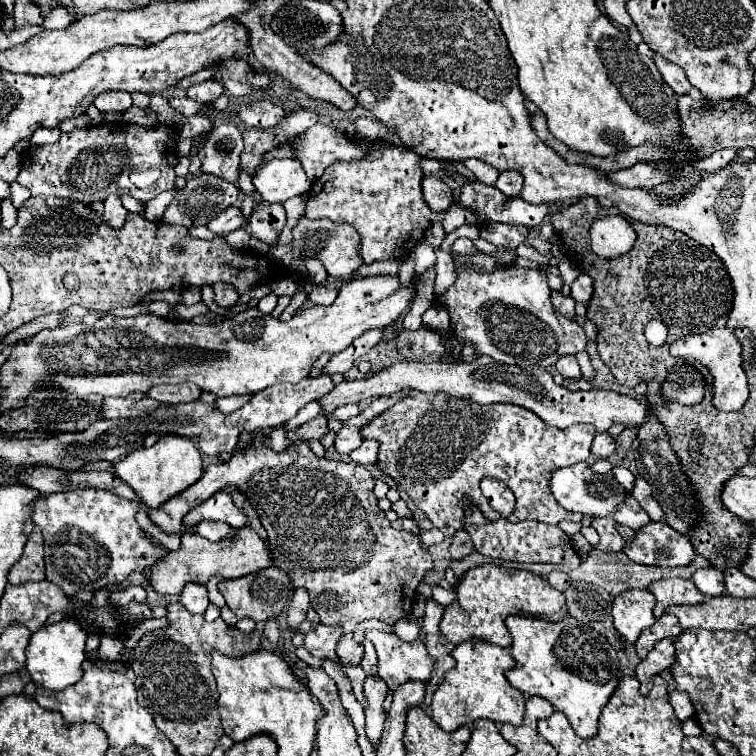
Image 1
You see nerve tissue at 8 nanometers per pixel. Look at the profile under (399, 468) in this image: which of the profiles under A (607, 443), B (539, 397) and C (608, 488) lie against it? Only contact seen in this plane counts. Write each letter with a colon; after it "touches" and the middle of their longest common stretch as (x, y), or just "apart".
A: touches (591, 443)
B: touches (506, 402)
C: touches (554, 496)

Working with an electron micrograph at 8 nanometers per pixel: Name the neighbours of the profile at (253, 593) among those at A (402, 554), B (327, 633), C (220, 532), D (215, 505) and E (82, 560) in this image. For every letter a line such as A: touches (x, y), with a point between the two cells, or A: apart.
A: touches (286, 573)
B: apart
C: apart
D: apart
E: apart

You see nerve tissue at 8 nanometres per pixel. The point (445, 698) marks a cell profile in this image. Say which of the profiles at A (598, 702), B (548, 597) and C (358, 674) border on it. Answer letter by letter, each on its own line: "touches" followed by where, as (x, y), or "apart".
A: touches (507, 678)
B: touches (484, 641)
C: apart

